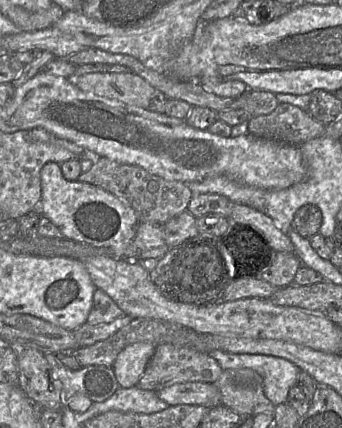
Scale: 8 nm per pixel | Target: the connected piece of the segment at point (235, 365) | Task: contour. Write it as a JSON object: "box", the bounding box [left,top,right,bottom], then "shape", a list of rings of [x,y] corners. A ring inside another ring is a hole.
{"box":[210,350,300,406],"shape":[[[222,350],[210,351],[223,370],[250,368],[263,377],[265,396],[277,406],[286,403],[289,390],[296,385],[300,369],[292,362],[277,356],[242,354]]]}

